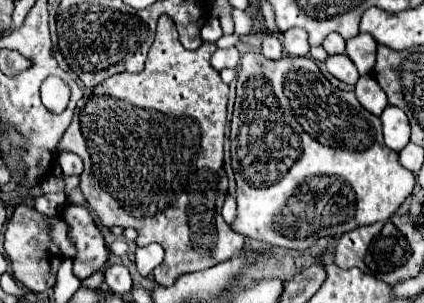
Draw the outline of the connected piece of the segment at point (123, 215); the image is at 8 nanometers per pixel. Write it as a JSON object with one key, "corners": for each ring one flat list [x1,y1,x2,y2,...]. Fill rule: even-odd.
{"corners":[[160,16,158,20,158,30,156,30,156,38,154,38,154,44,150,46,150,52,148,52,148,60,146,60,146,68,140,72,140,74,130,74,130,72,120,72,120,74,114,74,110,78,106,78,102,84,98,84,92,94,86,98,82,98,76,106,76,112,74,112,74,118,72,118,72,124,68,126,68,130,64,132,62,140,58,142,58,152,74,152,78,154,82,160,84,160,84,172,88,172,88,178,84,178,84,172,80,176,80,188,90,204,90,208,100,216,102,224,104,226,122,226,122,228,134,228,138,232,138,238,136,238,136,244,138,246,146,246,146,244,152,244,152,242,158,242,164,250,166,250,166,256,164,256,164,262,160,266,154,268,152,272,152,278,158,282,158,284,170,284,174,282,174,278,178,278,178,274,186,274,186,272,196,272,196,270,206,270,210,266,216,266,220,262,226,262,230,260,232,256,236,256,242,246,244,246,244,240,238,232,234,232,222,218,220,210,222,210,222,202,224,202,224,196,228,192,228,176,222,168,222,142,224,142,224,129,226,126,226,104,228,104,228,86,220,80,220,74,212,68,210,64,210,56,214,54,216,50,216,44,202,44,198,50,190,52,186,50,180,40,178,40,178,30,176,30,176,24,168,18,168,16],[188,120,192,122,192,142,188,142,188,136,186,136,186,130,182,130,182,122]]}

